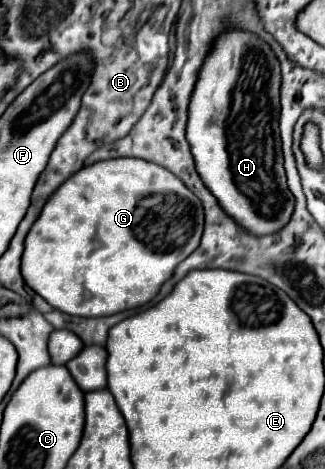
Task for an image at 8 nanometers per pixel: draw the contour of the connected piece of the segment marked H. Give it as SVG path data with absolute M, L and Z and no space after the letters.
M229 30L225 32L225 36L221 36L221 40L217 40L213 56L205 58L205 68L201 68L201 76L189 104L187 140L193 148L201 180L205 180L209 192L217 196L221 208L225 208L229 216L233 216L243 228L249 228L249 232L257 236L281 230L293 214L293 194L287 188L281 156L281 138L277 132L281 110L279 82L281 70L271 48L251 32Z

